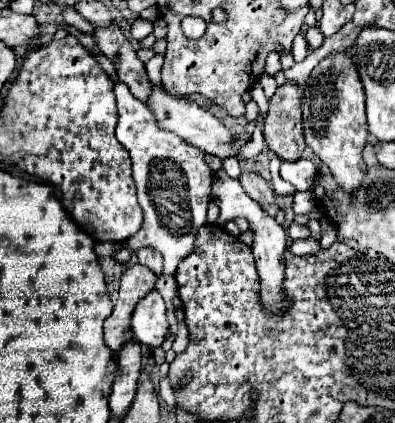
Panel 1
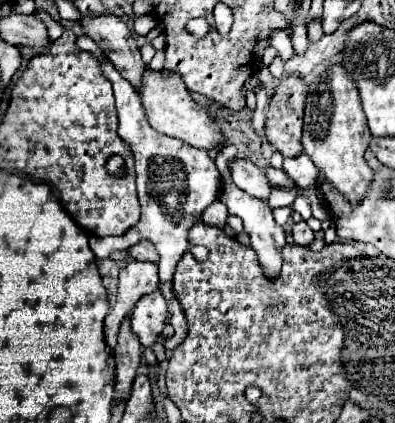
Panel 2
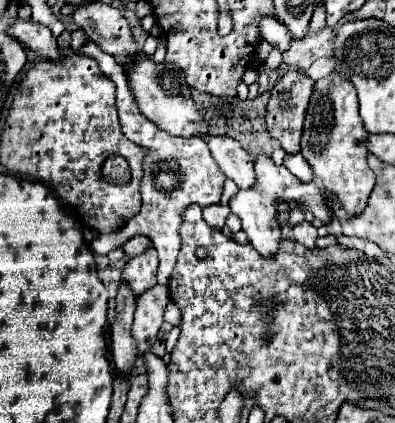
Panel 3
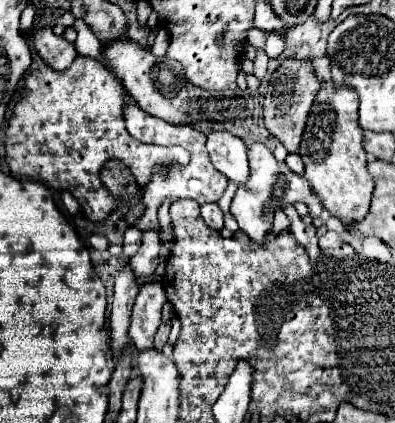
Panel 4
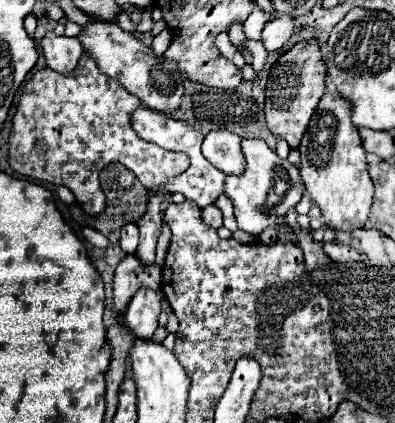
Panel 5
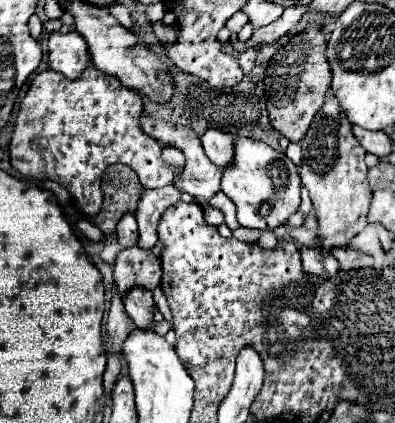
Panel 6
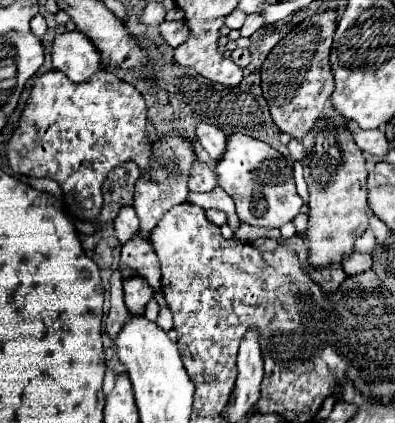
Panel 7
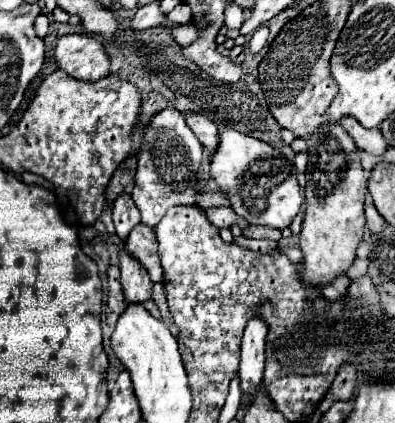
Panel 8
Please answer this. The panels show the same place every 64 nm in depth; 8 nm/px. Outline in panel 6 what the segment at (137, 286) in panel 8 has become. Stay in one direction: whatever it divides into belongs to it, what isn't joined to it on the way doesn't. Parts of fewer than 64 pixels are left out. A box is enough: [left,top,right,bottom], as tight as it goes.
[124,288,154,328]

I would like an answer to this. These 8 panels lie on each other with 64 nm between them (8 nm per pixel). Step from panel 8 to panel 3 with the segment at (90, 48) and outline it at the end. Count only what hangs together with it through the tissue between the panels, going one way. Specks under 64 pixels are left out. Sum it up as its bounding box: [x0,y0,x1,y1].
[8,18,60,62]

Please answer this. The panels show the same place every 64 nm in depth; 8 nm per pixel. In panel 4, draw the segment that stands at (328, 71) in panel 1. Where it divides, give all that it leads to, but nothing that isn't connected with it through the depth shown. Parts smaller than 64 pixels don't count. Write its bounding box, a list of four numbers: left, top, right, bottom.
[298,82,374,224]

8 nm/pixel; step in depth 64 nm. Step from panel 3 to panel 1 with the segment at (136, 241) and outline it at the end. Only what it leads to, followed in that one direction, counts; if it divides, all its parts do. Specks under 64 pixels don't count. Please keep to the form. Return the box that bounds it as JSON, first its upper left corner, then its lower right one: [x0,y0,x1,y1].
[136,248,162,276]

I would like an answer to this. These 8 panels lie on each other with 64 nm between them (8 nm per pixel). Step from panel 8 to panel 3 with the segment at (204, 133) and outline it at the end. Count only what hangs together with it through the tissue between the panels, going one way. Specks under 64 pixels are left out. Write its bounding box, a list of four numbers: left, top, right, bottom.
[208,136,256,188]

